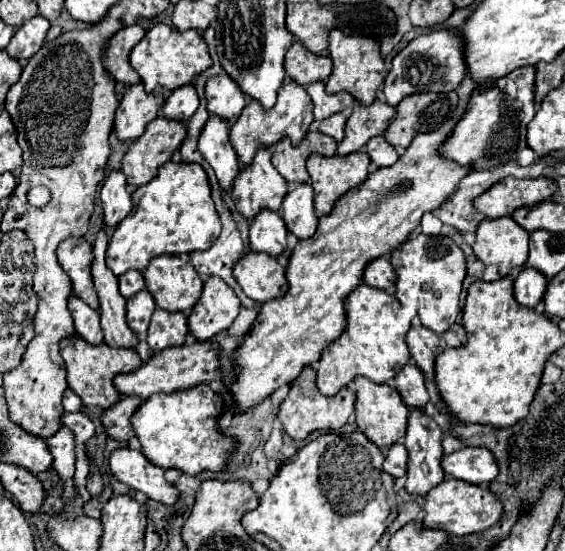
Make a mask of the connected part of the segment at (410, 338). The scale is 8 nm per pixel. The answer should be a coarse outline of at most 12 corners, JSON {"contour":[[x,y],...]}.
{"contour":[[455,324],[443,334],[413,326],[407,346],[421,372],[435,378],[435,358],[467,342]]}

